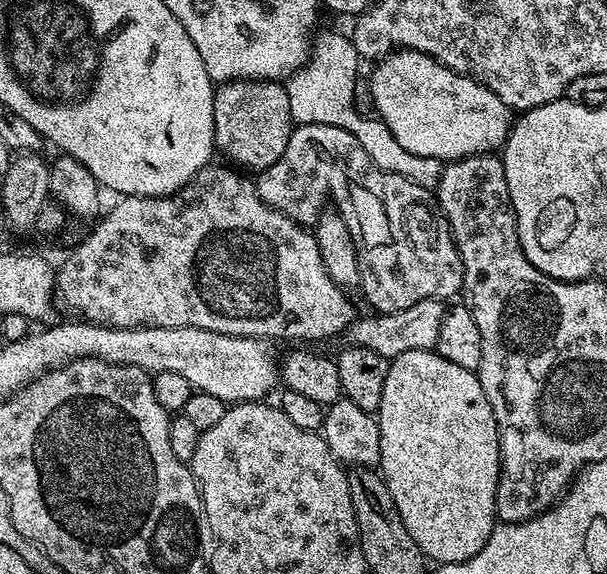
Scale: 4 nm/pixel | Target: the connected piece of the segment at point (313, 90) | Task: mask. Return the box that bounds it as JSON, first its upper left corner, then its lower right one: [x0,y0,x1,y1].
[285,32,444,189]

